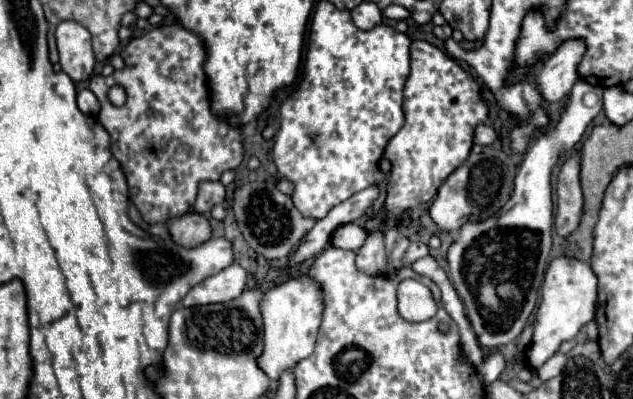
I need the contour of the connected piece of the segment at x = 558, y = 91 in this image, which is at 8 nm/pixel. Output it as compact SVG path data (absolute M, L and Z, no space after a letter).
M581 38L565 40L557 52L549 54L537 72L537 82L543 98L557 102L569 94L573 84L579 80L577 66L585 54L585 42Z

